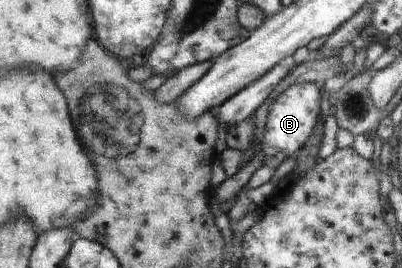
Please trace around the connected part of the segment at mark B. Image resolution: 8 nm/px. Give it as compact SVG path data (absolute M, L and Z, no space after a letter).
M304 82L296 83L288 89L284 89L272 103L270 113L268 113L268 123L266 123L266 133L262 139L263 160L262 166L276 169L282 164L286 157L292 155L302 148L312 133L312 125L316 123L318 117L318 103L320 103L320 93L316 83Z

